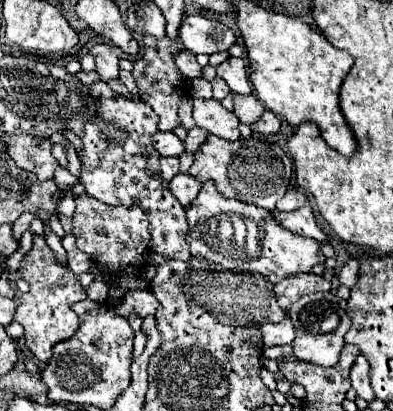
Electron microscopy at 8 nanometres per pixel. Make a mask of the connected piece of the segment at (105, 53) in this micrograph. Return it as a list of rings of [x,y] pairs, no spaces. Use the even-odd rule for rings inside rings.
[[[107,43],[93,45],[89,53],[95,57],[95,71],[99,73],[101,81],[117,79],[117,75],[119,75],[119,57],[117,57],[117,53],[111,45],[107,45]]]

